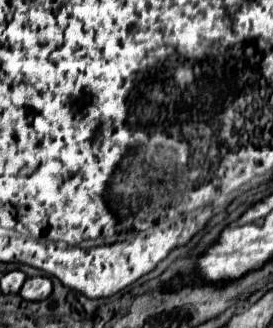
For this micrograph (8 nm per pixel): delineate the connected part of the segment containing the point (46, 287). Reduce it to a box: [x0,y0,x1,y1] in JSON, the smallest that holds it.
[20,276,52,302]

